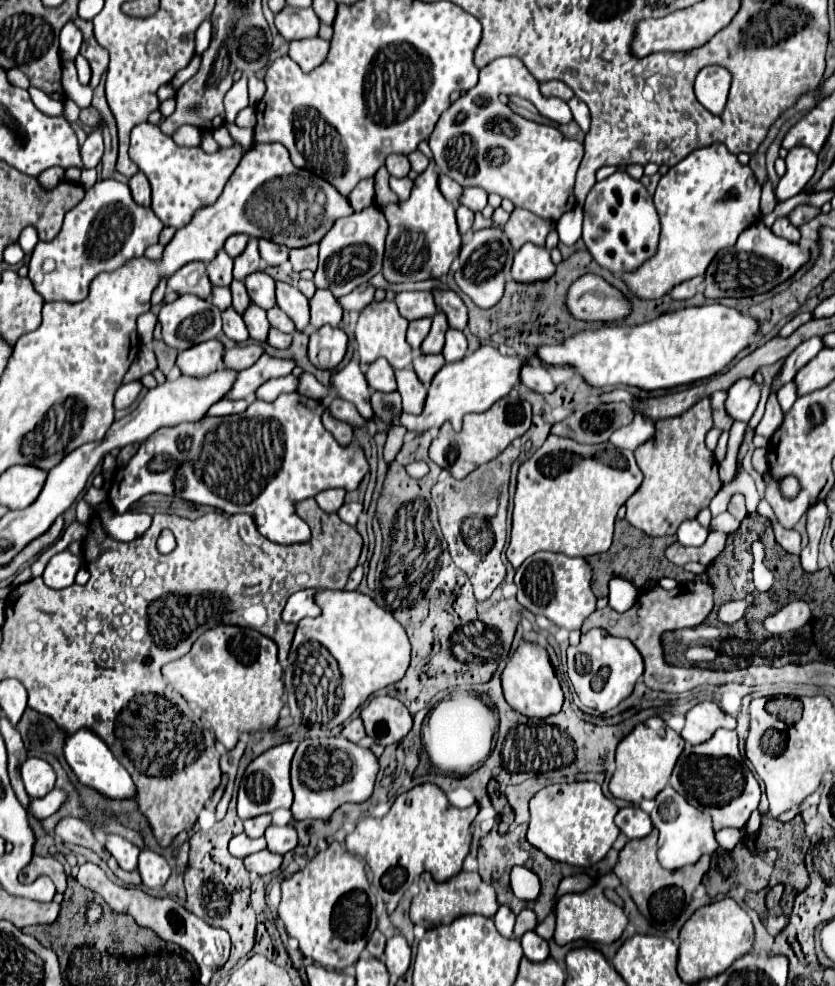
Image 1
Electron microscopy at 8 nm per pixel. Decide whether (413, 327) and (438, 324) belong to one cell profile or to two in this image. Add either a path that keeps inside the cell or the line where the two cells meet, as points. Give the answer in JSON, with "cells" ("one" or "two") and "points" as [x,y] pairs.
{"cells":"two","points":[[419,354],[420,346],[423,344],[424,338],[428,335],[429,329],[431,328],[433,317]]}

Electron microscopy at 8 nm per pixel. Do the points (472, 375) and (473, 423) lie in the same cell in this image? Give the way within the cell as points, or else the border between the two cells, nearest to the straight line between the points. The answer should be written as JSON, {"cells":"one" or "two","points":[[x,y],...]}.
{"cells":"two","points":[[446,423],[451,423],[453,429],[458,431],[461,428],[465,415],[484,412],[484,410],[491,408],[492,404],[501,400]]}

